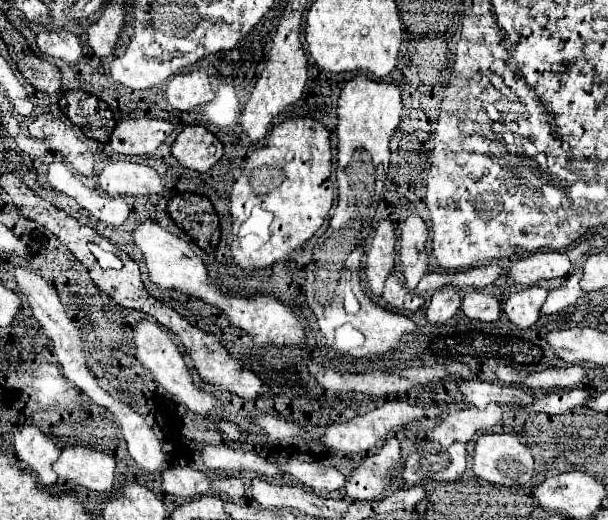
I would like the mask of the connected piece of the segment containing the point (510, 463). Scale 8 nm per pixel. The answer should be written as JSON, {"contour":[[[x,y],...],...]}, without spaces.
{"contour":[[[492,433],[492,435],[478,437],[476,449],[472,455],[472,469],[474,469],[476,477],[480,477],[496,487],[508,487],[508,483],[510,485],[532,485],[532,477],[536,473],[536,461],[530,453],[530,449],[524,443],[520,443],[520,439],[516,435]]]}

